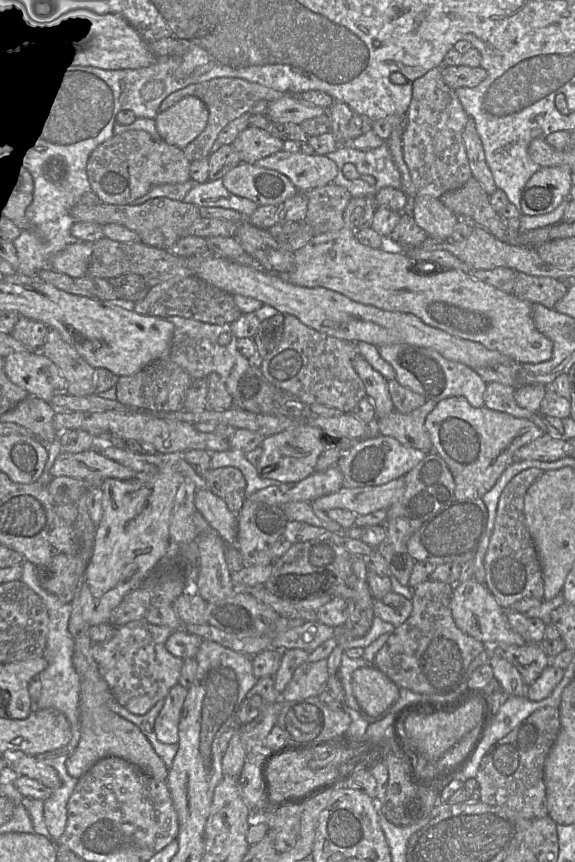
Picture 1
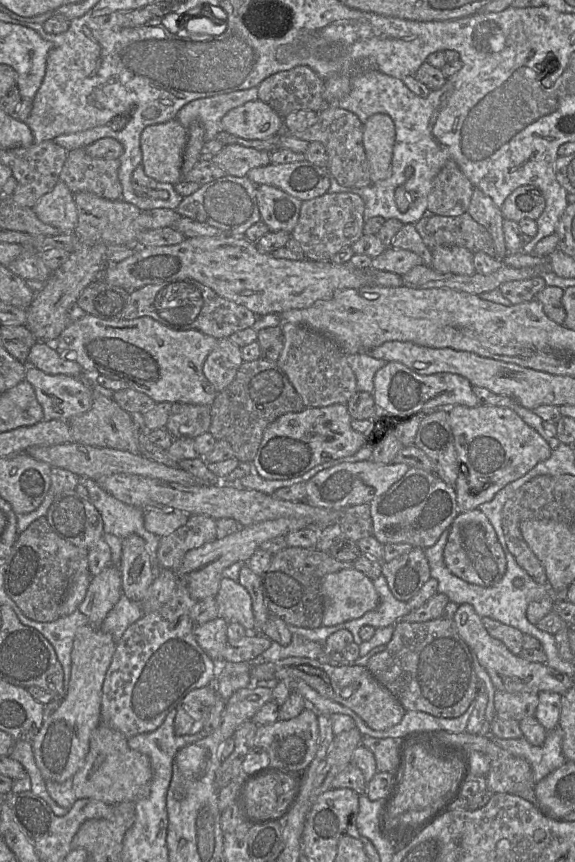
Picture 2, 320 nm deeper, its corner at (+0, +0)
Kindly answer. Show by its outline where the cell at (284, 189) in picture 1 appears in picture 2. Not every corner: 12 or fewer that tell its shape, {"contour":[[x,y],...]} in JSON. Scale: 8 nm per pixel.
{"contour":[[270,185],[257,186],[261,220],[292,233],[302,201]]}

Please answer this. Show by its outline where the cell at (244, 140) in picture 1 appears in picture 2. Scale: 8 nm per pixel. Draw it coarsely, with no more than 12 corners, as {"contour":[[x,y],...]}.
{"contour":[[230,144],[211,160],[244,177],[271,163],[270,153]]}

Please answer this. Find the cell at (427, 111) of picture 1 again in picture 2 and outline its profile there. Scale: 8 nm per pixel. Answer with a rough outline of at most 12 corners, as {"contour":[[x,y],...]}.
{"contour":[[449,160],[433,181],[427,209],[467,212],[473,185]]}

